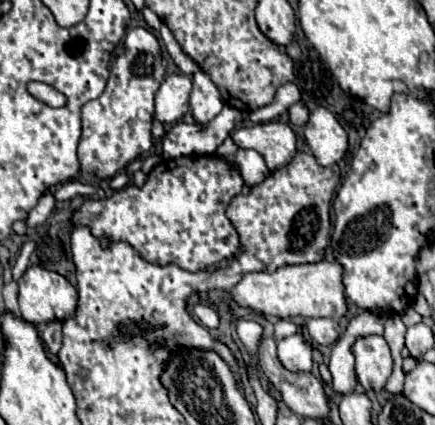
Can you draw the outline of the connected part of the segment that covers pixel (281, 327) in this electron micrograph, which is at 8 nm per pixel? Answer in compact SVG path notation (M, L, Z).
M280 319L274 325L274 336L277 339L288 337L296 332L296 324L294 324L291 319Z

